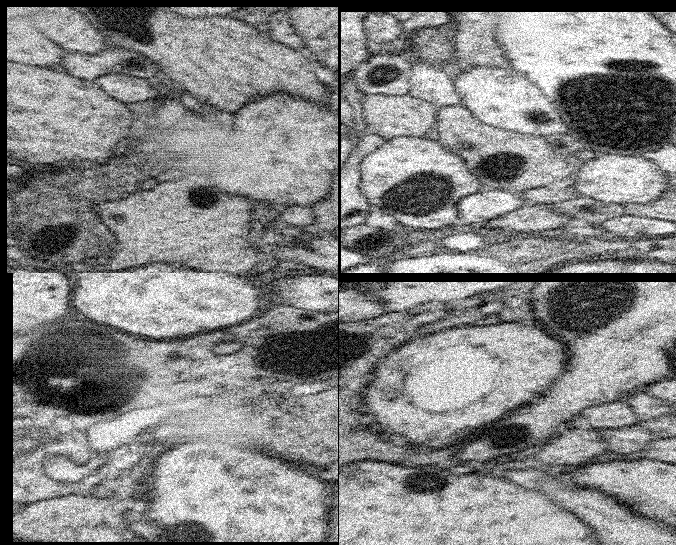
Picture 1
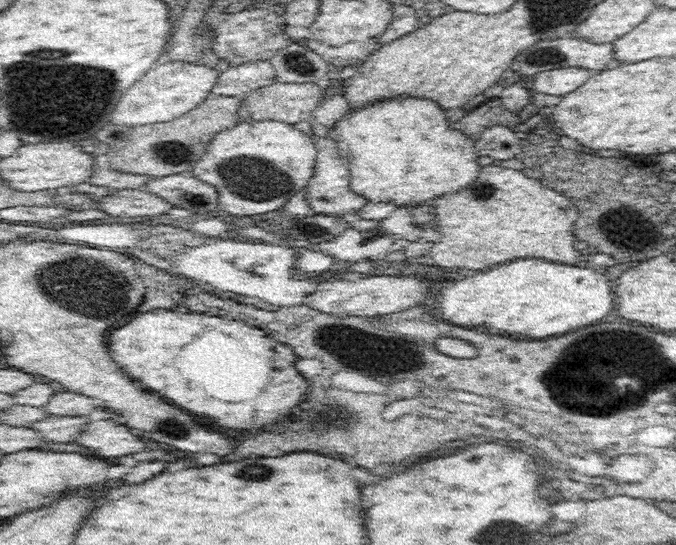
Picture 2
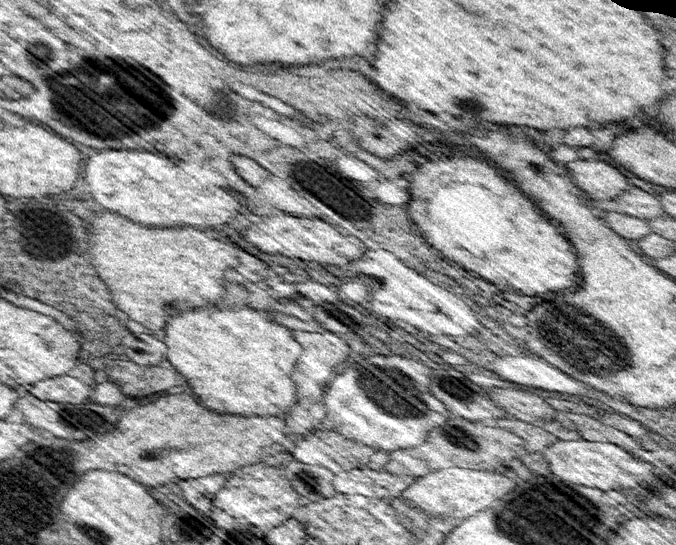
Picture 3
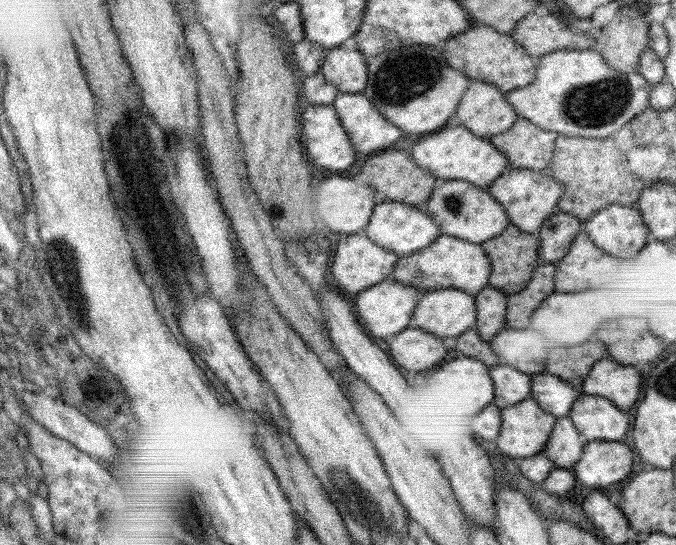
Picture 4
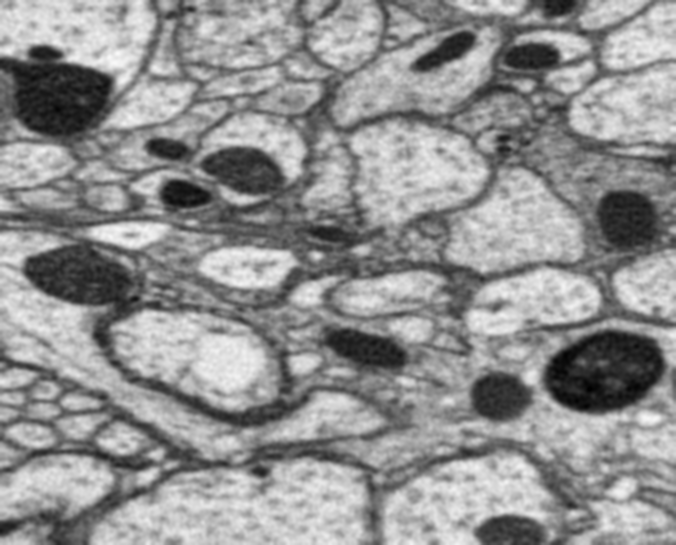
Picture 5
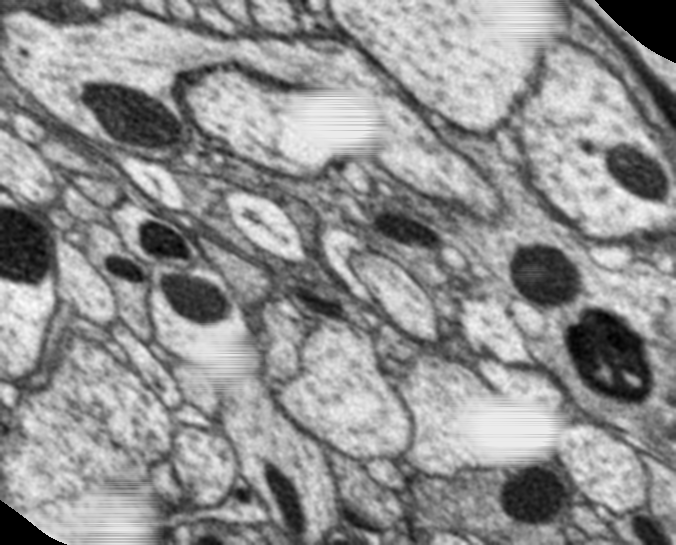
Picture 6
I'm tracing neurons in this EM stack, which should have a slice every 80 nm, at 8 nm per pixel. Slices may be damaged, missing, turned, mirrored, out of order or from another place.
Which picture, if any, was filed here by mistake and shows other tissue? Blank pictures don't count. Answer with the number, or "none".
4

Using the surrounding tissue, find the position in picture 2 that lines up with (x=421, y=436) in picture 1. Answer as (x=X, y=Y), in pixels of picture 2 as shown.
(x=255, y=427)

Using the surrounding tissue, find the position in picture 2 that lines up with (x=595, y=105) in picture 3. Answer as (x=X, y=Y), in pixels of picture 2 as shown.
(x=140, y=509)

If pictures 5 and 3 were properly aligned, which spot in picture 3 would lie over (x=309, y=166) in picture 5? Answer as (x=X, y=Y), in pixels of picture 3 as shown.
(x=332, y=383)

